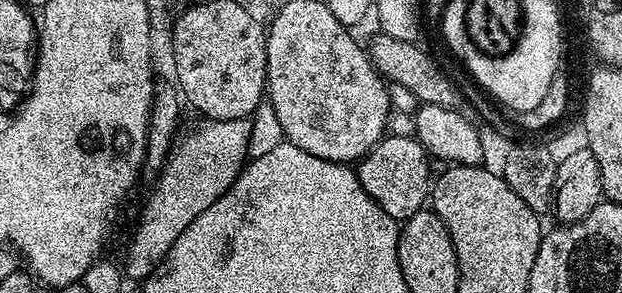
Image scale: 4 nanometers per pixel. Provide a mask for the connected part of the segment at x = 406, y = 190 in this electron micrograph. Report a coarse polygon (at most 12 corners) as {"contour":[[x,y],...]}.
{"contour":[[385,136],[358,162],[366,195],[398,223],[425,208],[430,158]]}

